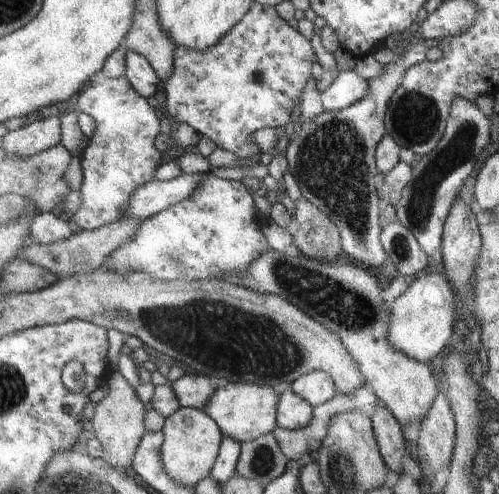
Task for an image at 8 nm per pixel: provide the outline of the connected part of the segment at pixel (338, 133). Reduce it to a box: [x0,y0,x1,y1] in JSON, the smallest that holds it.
[286,42,427,283]

